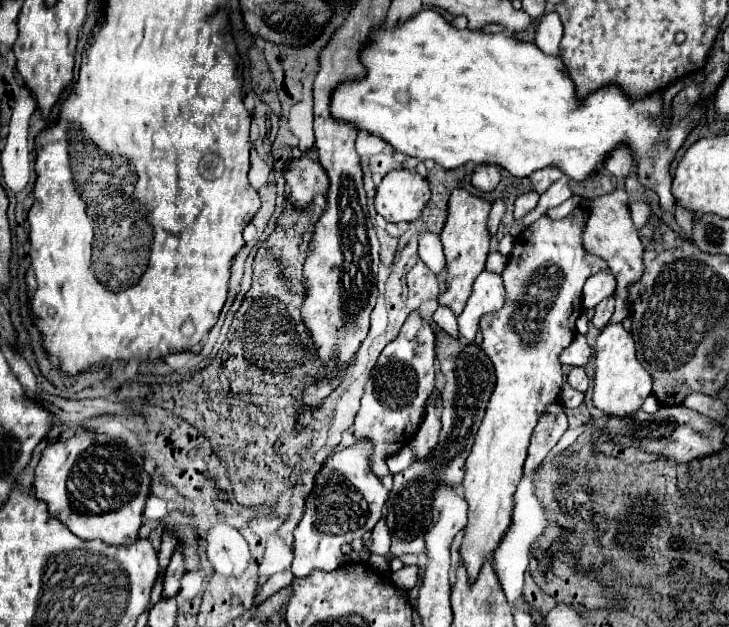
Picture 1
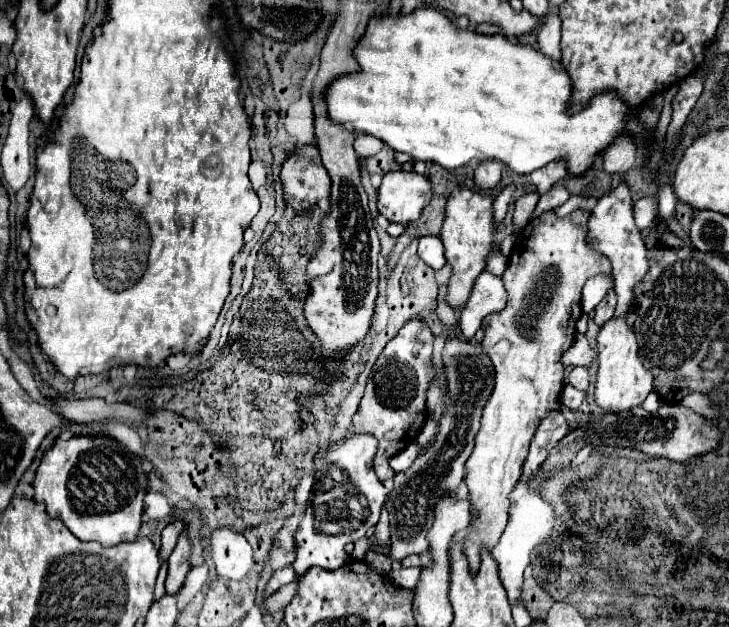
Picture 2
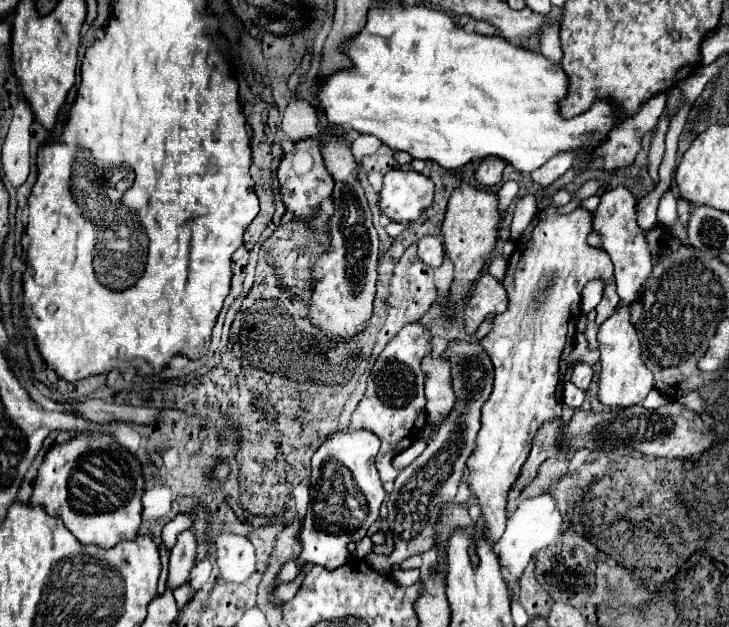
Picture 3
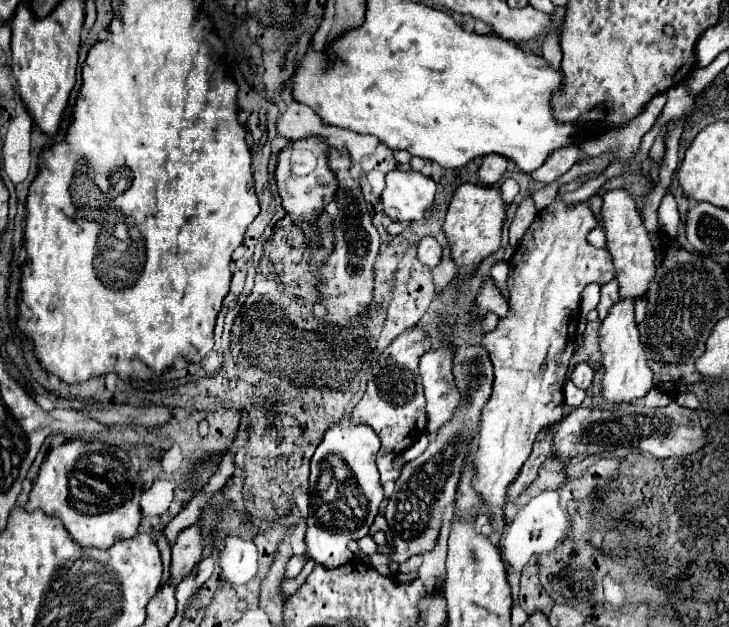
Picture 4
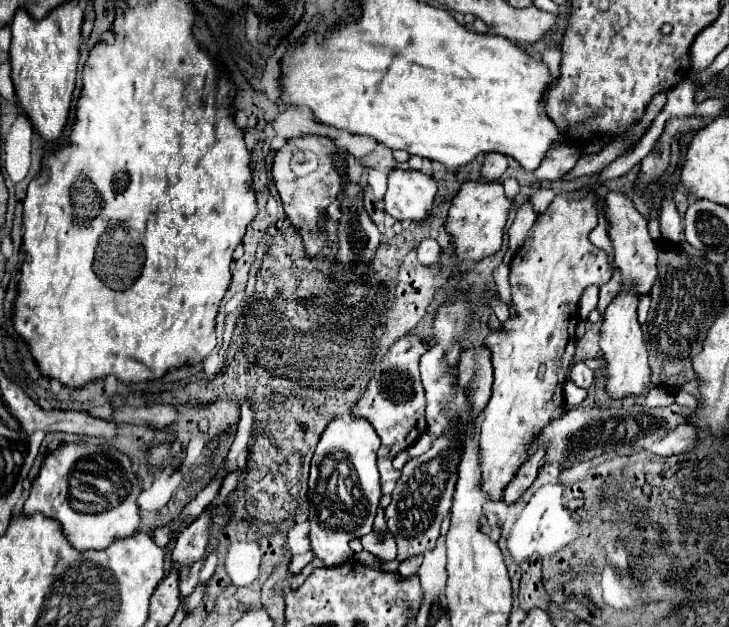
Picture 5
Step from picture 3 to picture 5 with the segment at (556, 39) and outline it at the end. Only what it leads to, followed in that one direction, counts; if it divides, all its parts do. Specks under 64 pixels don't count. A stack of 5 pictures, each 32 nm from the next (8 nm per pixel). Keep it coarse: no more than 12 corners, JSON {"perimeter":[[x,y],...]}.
{"perimeter":[[548,48],[544,64],[550,76],[558,78],[560,50]]}

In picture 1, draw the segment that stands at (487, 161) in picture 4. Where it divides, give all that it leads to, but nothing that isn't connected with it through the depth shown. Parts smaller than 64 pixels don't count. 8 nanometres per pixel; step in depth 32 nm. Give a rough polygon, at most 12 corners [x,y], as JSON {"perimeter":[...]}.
{"perimeter":[[480,164],[474,170],[472,184],[490,192],[500,182],[496,164]]}

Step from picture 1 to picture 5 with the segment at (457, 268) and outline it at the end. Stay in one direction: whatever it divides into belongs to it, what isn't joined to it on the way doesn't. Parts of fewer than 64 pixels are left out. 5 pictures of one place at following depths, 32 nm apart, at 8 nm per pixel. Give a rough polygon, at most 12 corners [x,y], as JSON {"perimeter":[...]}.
{"perimeter":[[466,182],[446,232],[458,260],[500,250],[514,200],[500,182]]}

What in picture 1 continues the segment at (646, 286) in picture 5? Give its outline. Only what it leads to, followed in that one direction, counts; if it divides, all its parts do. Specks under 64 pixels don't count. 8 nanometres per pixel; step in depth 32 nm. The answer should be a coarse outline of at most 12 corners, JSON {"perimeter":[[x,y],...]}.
{"perimeter":[[624,184],[592,200],[584,248],[616,278],[610,322],[628,312],[644,246]]}

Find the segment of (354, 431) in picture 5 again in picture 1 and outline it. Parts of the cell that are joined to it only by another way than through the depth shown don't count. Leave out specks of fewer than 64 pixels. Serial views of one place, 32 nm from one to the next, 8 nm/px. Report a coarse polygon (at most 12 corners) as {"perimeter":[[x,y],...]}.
{"perimeter":[[368,438],[330,454],[294,530],[292,572],[332,572],[388,490]]}

